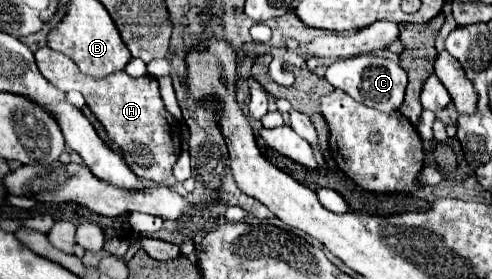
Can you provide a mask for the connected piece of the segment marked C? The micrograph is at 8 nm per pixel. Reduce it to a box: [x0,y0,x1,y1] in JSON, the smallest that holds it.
[326,55,408,113]

